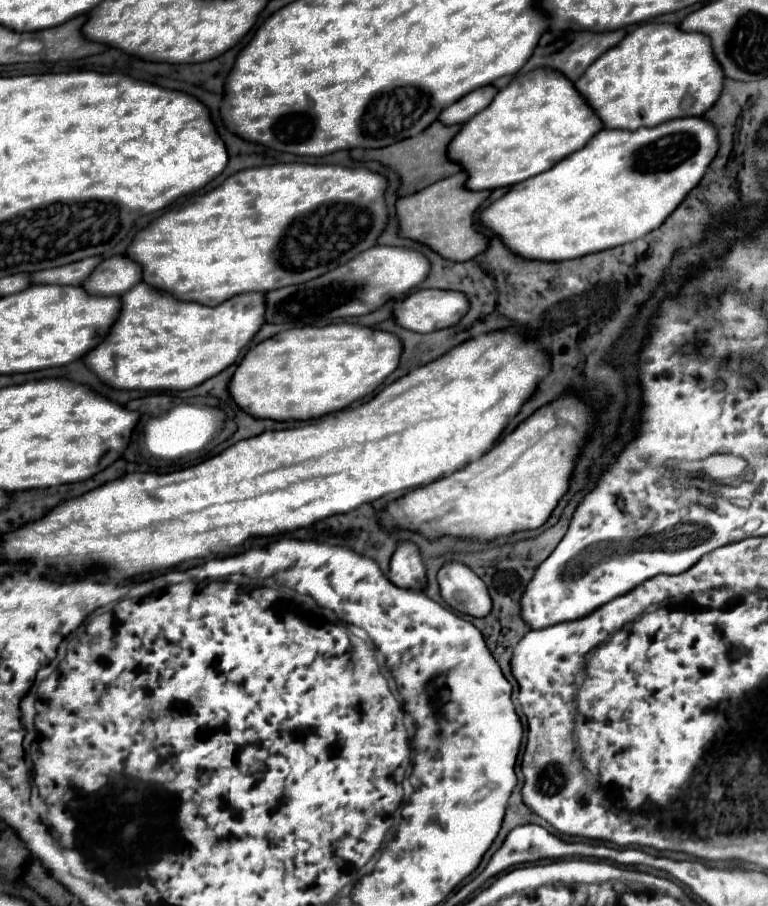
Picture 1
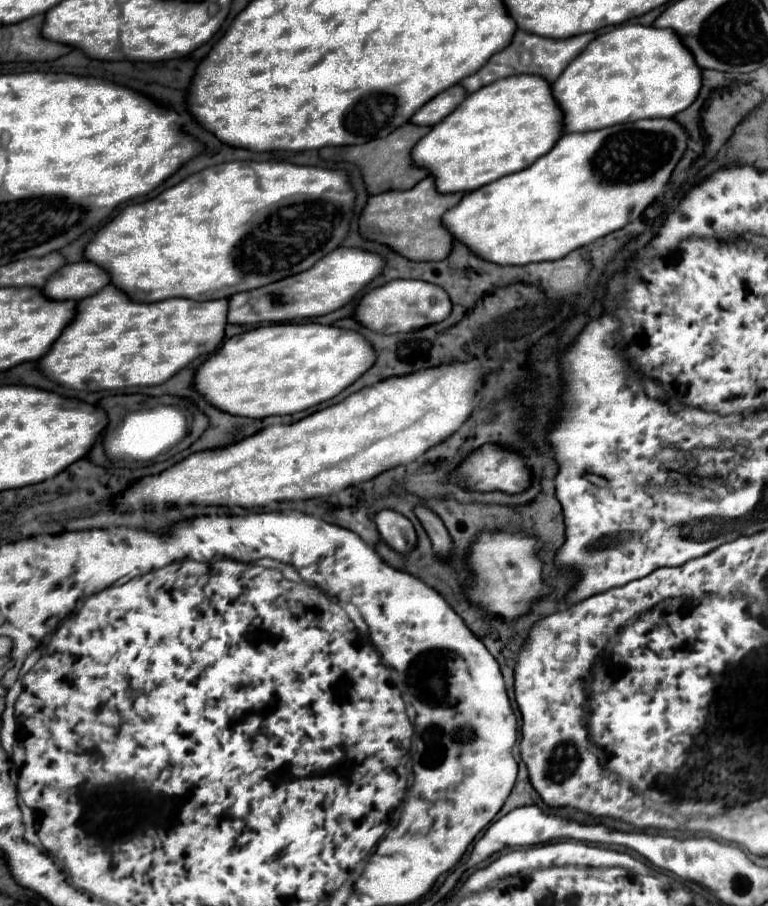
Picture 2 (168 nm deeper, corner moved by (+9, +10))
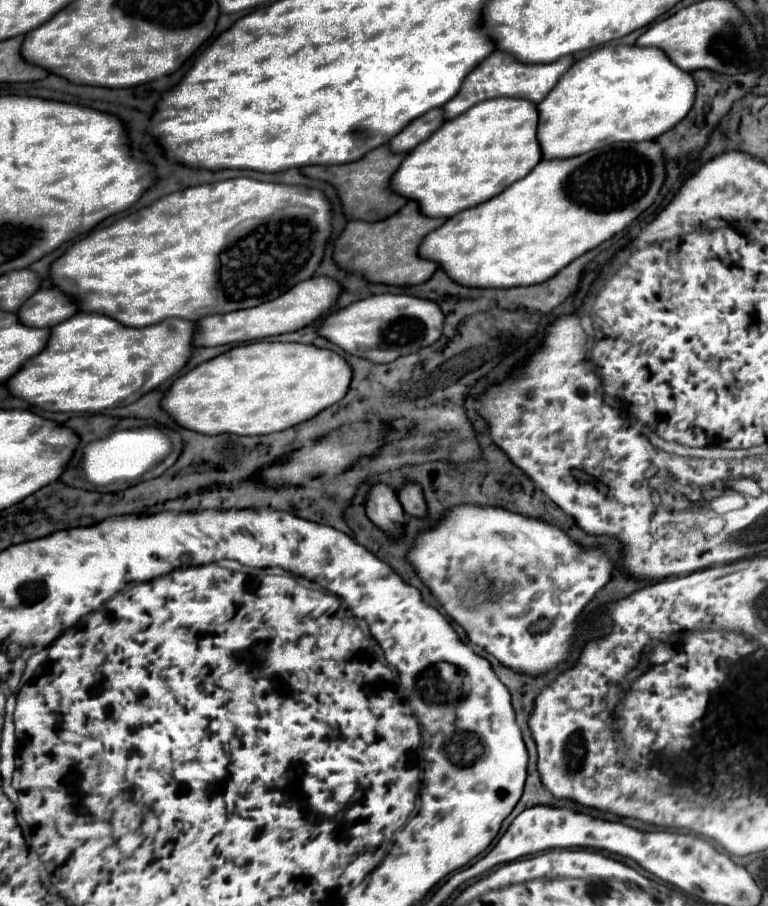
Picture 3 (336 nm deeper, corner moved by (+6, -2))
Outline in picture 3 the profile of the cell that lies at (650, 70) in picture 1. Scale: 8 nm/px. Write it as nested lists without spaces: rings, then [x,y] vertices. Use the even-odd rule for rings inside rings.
[[[602,47],[578,63],[574,63],[556,83],[556,87],[542,99],[538,109],[538,141],[542,159],[562,159],[600,149],[610,143],[642,143],[654,141],[662,133],[670,131],[690,111],[696,95],[696,85],[690,73],[678,69],[668,57],[656,47]]]

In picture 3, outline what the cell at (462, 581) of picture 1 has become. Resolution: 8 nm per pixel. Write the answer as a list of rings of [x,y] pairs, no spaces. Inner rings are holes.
[[[406,483],[398,491],[398,499],[400,499],[400,503],[408,515],[414,515],[414,517],[426,515],[426,501],[422,497],[422,489],[418,489],[418,483],[414,483],[414,485]]]

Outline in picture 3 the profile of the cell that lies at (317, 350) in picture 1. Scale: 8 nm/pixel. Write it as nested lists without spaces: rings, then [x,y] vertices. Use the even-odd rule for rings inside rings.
[[[258,341],[234,347],[210,361],[200,363],[186,375],[178,377],[162,397],[160,407],[178,427],[202,435],[220,435],[220,433],[268,435],[274,431],[290,429],[318,415],[334,401],[340,401],[342,391],[346,391],[348,385],[350,385],[350,365],[330,349],[318,349],[314,345],[300,343]]]

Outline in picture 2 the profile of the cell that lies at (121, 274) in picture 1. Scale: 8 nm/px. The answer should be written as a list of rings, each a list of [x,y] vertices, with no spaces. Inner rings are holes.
[[[79,261],[65,265],[63,269],[59,269],[59,273],[53,273],[45,283],[43,293],[47,291],[47,295],[51,297],[85,299],[109,283],[111,283],[109,271],[91,261]]]

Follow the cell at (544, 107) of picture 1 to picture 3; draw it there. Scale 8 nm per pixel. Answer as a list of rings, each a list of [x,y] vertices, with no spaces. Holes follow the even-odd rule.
[[[510,97],[482,101],[416,145],[394,173],[390,189],[408,201],[418,201],[422,215],[448,219],[502,193],[538,165],[542,155],[536,127],[538,111],[530,101]]]

